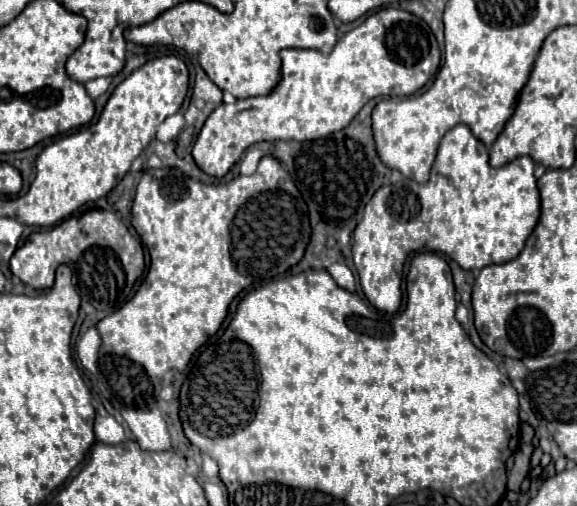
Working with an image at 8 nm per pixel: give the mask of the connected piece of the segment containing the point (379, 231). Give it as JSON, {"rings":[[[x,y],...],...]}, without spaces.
{"rings":[[[458,124],[448,130],[440,142],[430,180],[426,184],[400,180],[376,190],[364,210],[362,222],[351,234],[354,266],[358,270],[362,290],[368,302],[382,312],[396,312],[400,308],[403,267],[413,252],[437,252],[450,256],[464,270],[482,270],[490,264],[504,264],[516,258],[526,238],[532,234],[540,216],[540,194],[534,178],[534,162],[528,156],[520,156],[508,164],[508,168],[492,168],[488,164],[486,146],[474,138],[468,126]]]}

